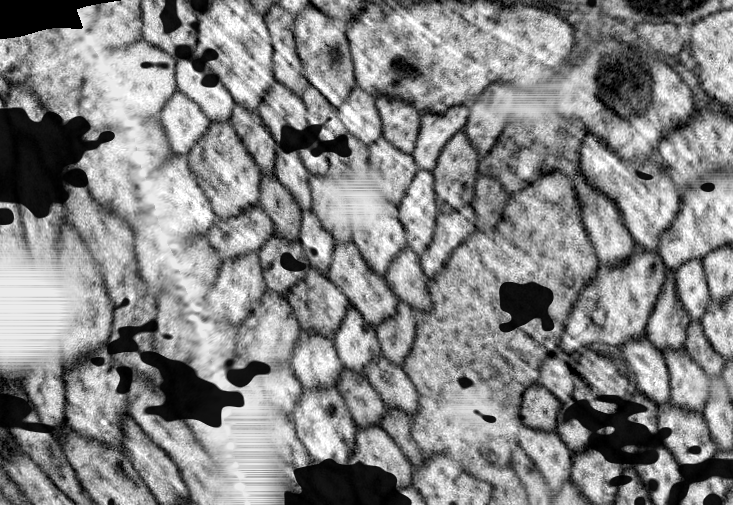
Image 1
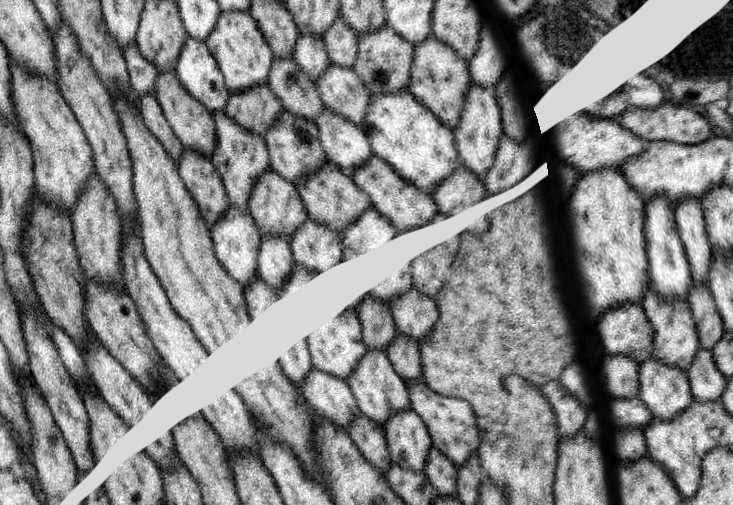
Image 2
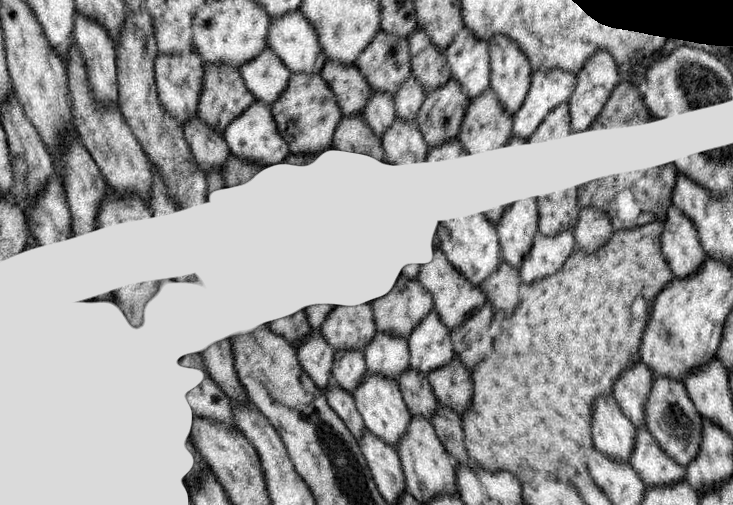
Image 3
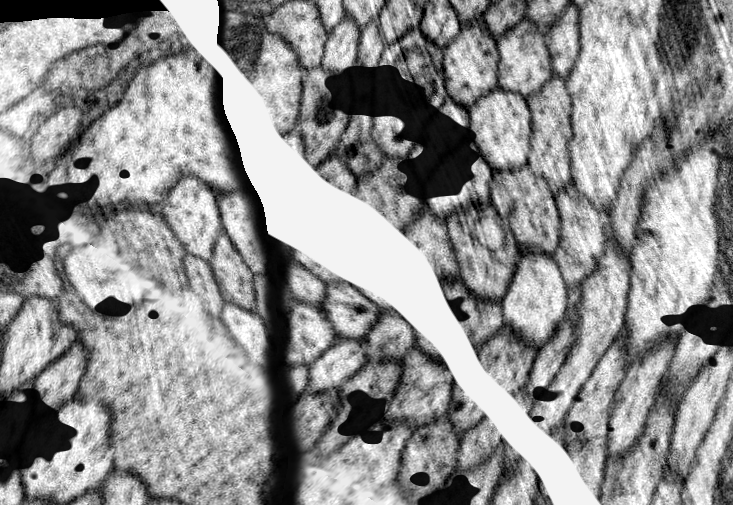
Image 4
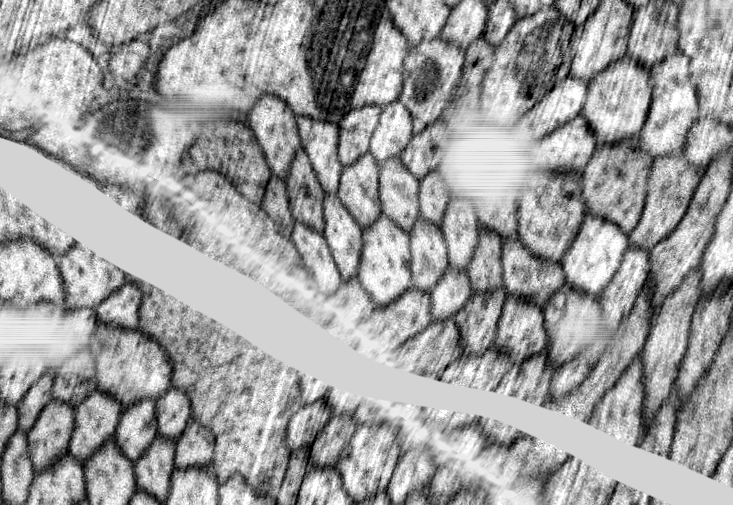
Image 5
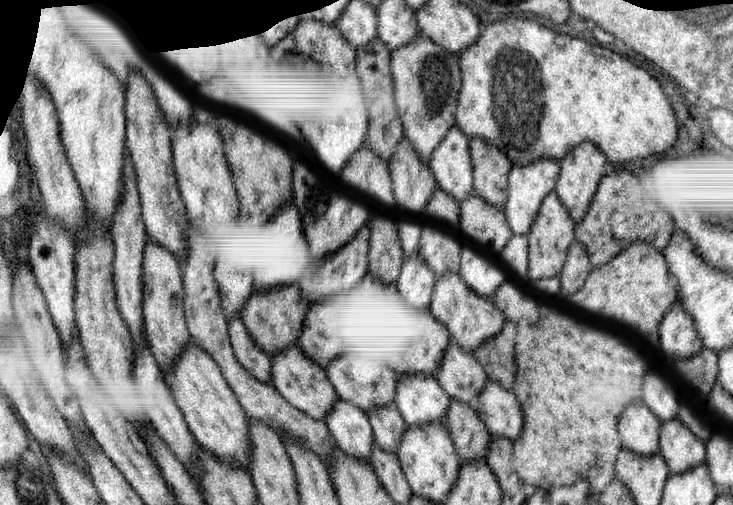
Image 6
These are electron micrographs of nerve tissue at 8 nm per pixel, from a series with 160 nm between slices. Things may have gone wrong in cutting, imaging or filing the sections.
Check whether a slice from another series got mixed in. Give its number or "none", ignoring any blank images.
none

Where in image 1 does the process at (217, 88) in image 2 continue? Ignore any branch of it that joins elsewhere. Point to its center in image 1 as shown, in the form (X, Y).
(184, 211)

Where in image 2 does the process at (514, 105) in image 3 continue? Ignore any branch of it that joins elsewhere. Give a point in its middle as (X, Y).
(458, 15)

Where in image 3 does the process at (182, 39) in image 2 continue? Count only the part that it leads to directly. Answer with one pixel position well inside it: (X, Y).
(224, 98)

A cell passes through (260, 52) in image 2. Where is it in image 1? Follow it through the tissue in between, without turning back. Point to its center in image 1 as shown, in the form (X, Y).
(231, 175)

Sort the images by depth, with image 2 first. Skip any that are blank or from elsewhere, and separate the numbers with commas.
2, 3, 1, 6, 5, 4

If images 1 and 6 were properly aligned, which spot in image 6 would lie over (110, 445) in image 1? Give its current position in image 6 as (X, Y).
(194, 402)

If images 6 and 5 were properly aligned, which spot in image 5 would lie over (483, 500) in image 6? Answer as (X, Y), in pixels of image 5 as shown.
(327, 472)

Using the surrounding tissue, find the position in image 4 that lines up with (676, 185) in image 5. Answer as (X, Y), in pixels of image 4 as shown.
(576, 177)

